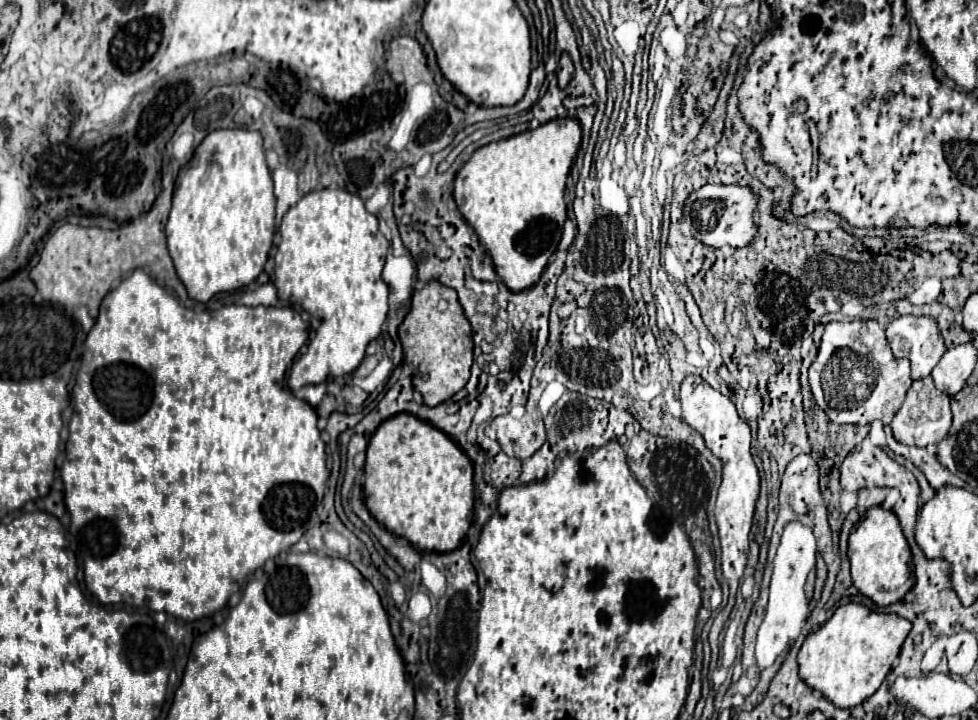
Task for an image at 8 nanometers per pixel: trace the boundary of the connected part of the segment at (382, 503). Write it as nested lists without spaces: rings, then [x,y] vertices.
[[[399,413],[383,421],[369,441],[363,499],[369,513],[381,525],[385,525],[385,529],[409,539],[413,547],[421,551],[449,553],[461,545],[475,513],[473,463],[447,433],[439,431],[437,427],[415,415]]]

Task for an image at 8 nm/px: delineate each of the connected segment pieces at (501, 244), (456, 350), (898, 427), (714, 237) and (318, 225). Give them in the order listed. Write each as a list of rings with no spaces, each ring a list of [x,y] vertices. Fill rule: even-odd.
[[[553,119],[533,131],[525,131],[477,149],[465,167],[455,177],[455,203],[467,223],[475,229],[479,243],[489,251],[495,271],[511,291],[525,291],[533,287],[549,257],[557,251],[563,225],[567,221],[565,183],[573,159],[581,145],[581,125],[575,119]]]
[[[429,281],[421,291],[415,291],[411,311],[399,327],[399,339],[403,343],[405,363],[413,369],[413,387],[421,393],[423,403],[435,407],[465,387],[473,363],[473,339],[455,289],[439,281]]]
[[[927,377],[927,379],[913,381],[911,389],[907,391],[907,399],[905,399],[903,407],[897,411],[897,415],[891,421],[891,429],[893,429],[893,437],[899,443],[927,447],[931,443],[939,443],[949,433],[951,423],[953,423],[953,413],[951,413],[949,395],[939,391],[933,385],[933,379]]]
[[[707,183],[701,189],[693,191],[683,207],[683,219],[689,225],[691,233],[695,239],[709,247],[747,247],[755,235],[759,225],[755,223],[755,213],[757,213],[757,203],[759,197],[751,191],[751,187],[741,187],[741,185],[713,185]]]
[[[321,189],[321,191],[311,191],[303,195],[299,203],[285,213],[279,227],[279,235],[281,235],[281,243],[277,245],[277,253],[275,253],[275,285],[279,289],[281,304],[300,305],[301,309],[311,316],[320,321],[323,319],[307,351],[291,367],[291,375],[287,383],[291,391],[297,391],[303,385],[325,383],[329,376],[341,377],[341,375],[353,373],[363,361],[367,345],[381,335],[383,323],[387,319],[387,309],[389,309],[387,307],[389,291],[381,279],[381,271],[389,251],[389,241],[379,231],[377,217],[367,213],[363,199],[343,189]]]

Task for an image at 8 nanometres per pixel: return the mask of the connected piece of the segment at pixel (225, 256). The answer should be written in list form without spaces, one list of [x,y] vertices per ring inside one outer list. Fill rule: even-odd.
[[[219,129],[209,133],[203,143],[195,149],[193,159],[183,167],[179,179],[177,179],[177,187],[173,193],[173,209],[169,213],[169,221],[167,221],[167,245],[169,245],[169,255],[173,259],[175,271],[181,279],[181,283],[185,285],[187,293],[191,299],[207,303],[213,295],[223,293],[223,291],[233,291],[239,287],[245,287],[249,283],[253,283],[259,273],[263,271],[267,257],[269,257],[269,249],[273,245],[273,235],[275,235],[275,195],[273,195],[273,179],[271,179],[271,171],[265,163],[265,153],[263,153],[263,139],[259,131],[247,131],[247,129]]]

